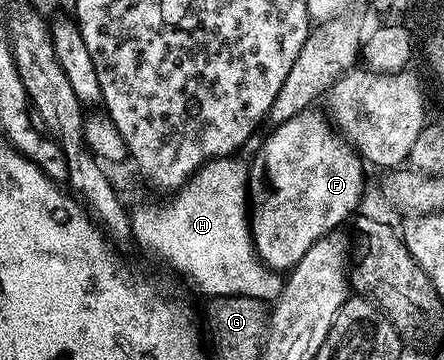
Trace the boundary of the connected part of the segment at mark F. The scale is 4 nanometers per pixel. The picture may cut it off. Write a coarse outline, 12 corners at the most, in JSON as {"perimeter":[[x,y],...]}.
{"perimeter":[[321,112],[247,168],[253,248],[288,273],[358,211],[362,157]]}

